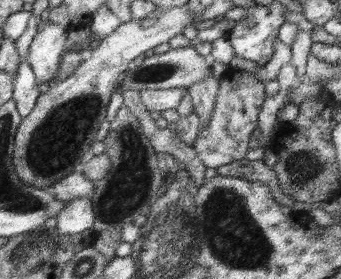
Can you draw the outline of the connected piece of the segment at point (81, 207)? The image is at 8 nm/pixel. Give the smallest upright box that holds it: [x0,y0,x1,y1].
[55,197,95,235]

